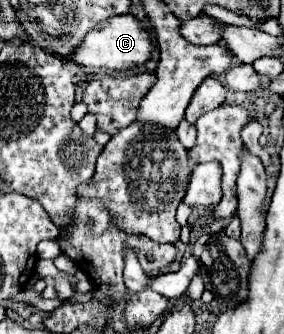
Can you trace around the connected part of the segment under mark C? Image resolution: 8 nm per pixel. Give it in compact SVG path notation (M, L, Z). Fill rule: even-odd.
M113 16L109 20L103 20L95 28L91 28L85 38L71 50L67 60L83 66L83 68L95 68L95 70L123 70L133 68L137 64L147 62L151 56L151 38L141 26L141 22L131 16Z

